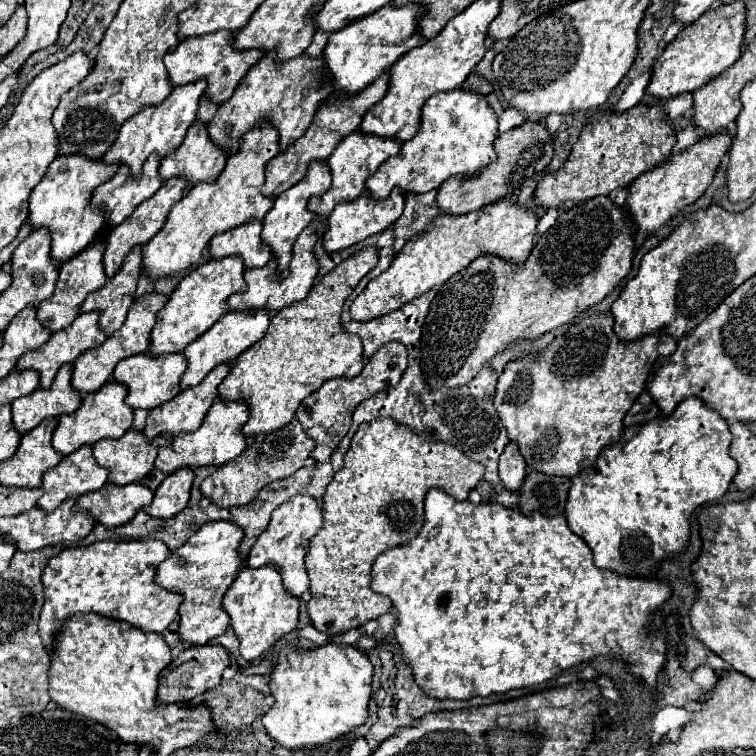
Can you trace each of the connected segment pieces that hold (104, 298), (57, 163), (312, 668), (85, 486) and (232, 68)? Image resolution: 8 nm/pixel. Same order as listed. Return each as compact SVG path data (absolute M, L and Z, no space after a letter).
M135 246L125 258L119 272L113 278L109 278L103 288L91 292L81 306L81 312L101 310L99 326L101 330L105 330L107 336L119 330L127 318L127 312L135 298L137 280L141 274L141 260L143 260L141 246Z
M63 154L53 160L47 176L35 186L29 200L29 224L33 224L33 228L45 226L51 230L51 256L55 262L61 264L81 248L87 248L105 226L105 212L99 206L91 206L91 196L99 184L107 182L117 172L117 168L119 164L105 164L103 160L91 160L87 156Z
M323 644L313 650L297 650L297 648L283 648L277 658L277 666L271 674L269 686L271 694L275 698L275 704L271 710L263 716L263 724L267 728L267 734L279 742L283 748L307 748L307 746L319 746L329 744L341 734L351 732L359 724L367 720L367 704L371 700L371 676L373 666L367 658L367 654L351 644Z
M85 444L43 474L43 496L37 506L45 512L53 512L71 496L99 490L107 482L107 474L109 470L97 464L91 446Z
M213 32L209 36L193 36L189 40L183 40L173 52L169 52L165 56L165 66L169 70L169 78L173 86L181 86L181 84L189 84L195 82L199 78L207 80L207 96L221 104L225 100L231 98L233 90L237 88L237 84L241 82L241 78L249 72L249 68L253 64L257 64L263 58L261 50L247 50L241 52L233 46L233 32Z

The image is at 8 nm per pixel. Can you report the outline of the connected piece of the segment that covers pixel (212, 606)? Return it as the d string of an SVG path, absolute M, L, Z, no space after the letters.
M207 522L193 534L181 548L173 550L171 556L159 564L155 582L161 588L183 594L183 604L179 608L179 636L181 640L201 646L221 636L229 626L229 614L223 610L223 596L227 588L239 574L241 558L239 544L243 540L243 530L233 522Z

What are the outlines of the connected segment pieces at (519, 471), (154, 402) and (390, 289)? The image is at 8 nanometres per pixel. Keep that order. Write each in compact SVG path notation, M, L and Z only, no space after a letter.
M509 442L499 458L499 478L507 490L519 490L525 478L525 460L515 442Z
M143 352L143 354L135 354L135 356L121 360L113 372L113 380L121 382L129 388L127 402L131 404L131 408L151 410L151 408L157 408L161 402L167 402L181 392L179 382L181 382L185 368L187 368L187 358L183 354L151 356L151 354Z
M501 198L495 204L489 204L481 210L467 212L463 216L439 214L427 228L411 238L403 250L395 256L393 264L373 278L367 288L351 304L351 318L355 320L373 320L377 316L389 314L415 296L425 294L433 286L445 284L453 274L467 268L477 256L495 254L509 262L521 264L533 250L537 234L537 214L519 206L511 198Z

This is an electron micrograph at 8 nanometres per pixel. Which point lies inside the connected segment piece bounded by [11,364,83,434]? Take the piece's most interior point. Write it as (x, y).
(28, 411)

